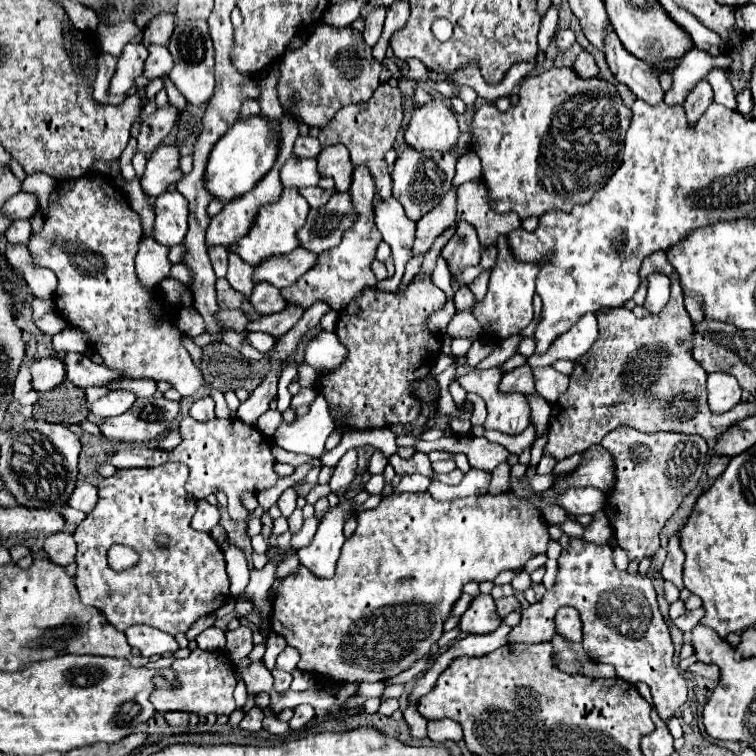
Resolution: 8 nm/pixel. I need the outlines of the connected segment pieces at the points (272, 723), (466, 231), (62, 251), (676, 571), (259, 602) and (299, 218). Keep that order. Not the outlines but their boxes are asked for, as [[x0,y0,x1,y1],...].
[[263,716,289,734],[441,220,481,280],[27,174,233,418],[661,536,685,592],[245,560,281,616],[229,188,309,266]]

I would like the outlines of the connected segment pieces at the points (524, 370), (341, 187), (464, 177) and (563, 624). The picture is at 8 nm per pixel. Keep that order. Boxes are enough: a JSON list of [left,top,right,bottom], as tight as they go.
[[499,364,535,394],[317,144,353,192],[453,152,481,188],[555,608,581,642]]

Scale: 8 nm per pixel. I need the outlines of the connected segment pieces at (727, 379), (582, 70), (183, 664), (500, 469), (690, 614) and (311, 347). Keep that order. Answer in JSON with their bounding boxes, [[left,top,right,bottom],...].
[[707,372,741,414],[573,52,597,78],[151,648,237,716],[487,462,509,496],[675,608,703,632],[305,332,347,374]]

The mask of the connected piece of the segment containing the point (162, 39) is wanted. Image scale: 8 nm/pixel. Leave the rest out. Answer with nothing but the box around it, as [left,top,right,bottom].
[143,14,173,46]

